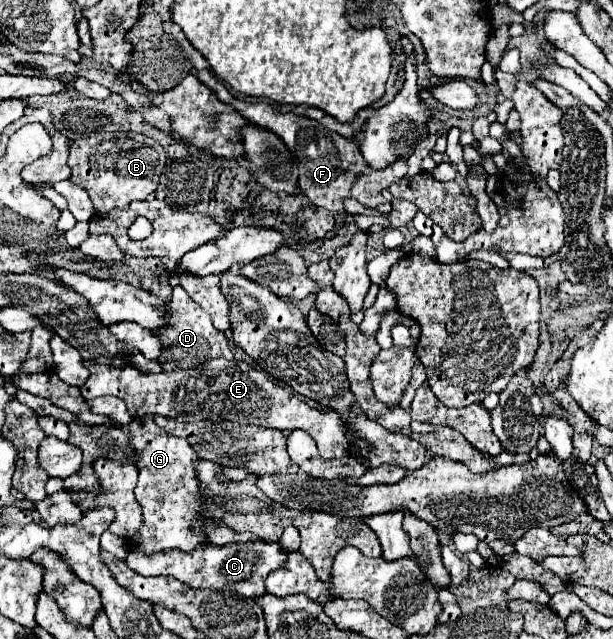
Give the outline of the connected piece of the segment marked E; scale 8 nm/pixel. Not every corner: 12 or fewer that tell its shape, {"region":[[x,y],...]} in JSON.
{"region":[[241,360],[145,374],[89,374],[87,400],[133,418],[301,428],[323,458],[351,444],[333,408]]}

